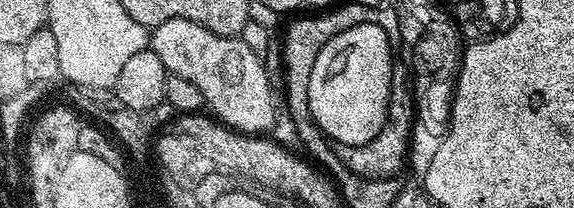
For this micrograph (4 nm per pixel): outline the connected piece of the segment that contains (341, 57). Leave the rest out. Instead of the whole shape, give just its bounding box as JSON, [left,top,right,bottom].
[309,24,394,148]

